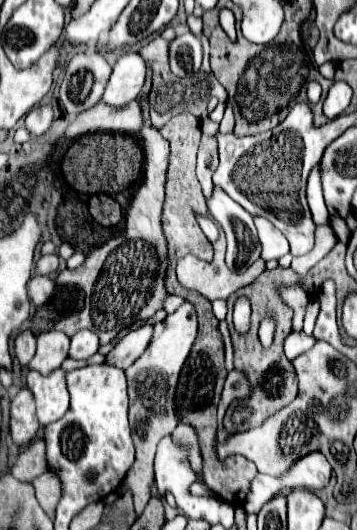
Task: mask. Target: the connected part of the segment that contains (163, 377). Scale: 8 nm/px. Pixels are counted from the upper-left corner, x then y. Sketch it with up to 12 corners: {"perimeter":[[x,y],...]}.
{"perimeter":[[184,302],[154,324],[126,370],[136,514],[150,500],[160,438],[178,426],[174,390],[198,334]]}

